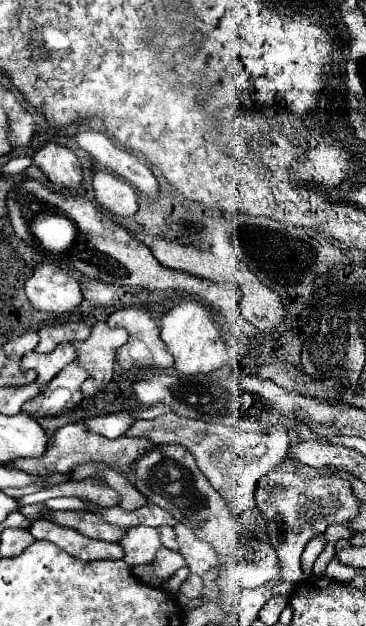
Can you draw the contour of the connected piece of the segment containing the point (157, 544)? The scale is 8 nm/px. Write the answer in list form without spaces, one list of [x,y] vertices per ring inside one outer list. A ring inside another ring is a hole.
[[[145,525],[131,527],[125,539],[121,539],[121,545],[125,549],[125,563],[129,563],[129,567],[153,563],[157,551],[163,547],[157,527],[145,527]]]

